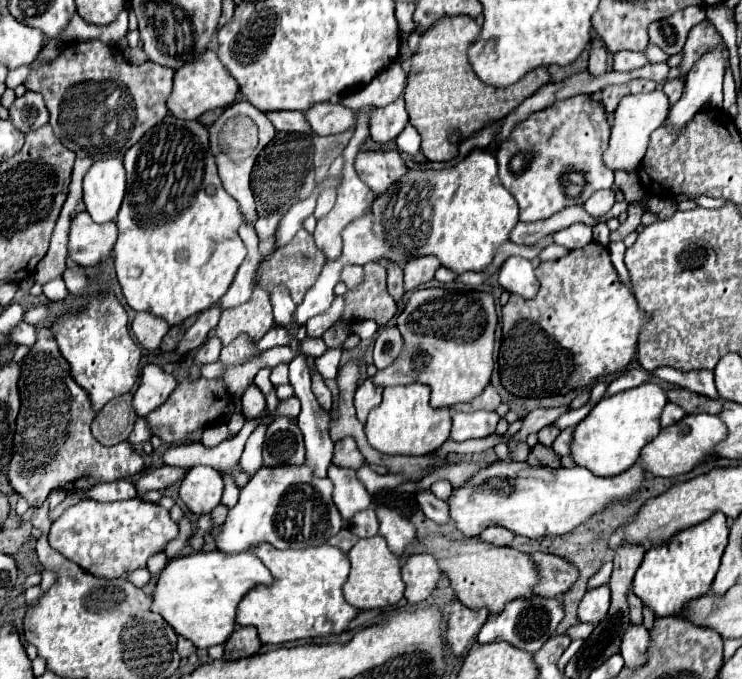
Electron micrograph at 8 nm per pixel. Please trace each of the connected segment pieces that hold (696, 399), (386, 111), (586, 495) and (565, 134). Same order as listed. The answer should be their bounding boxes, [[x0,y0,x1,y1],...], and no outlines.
[[667,388,723,414],[371,98,409,146],[449,462,647,538],[495,94,613,222]]

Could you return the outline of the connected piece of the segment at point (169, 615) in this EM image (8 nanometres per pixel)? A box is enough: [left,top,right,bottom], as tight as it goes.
[151,550,273,648]

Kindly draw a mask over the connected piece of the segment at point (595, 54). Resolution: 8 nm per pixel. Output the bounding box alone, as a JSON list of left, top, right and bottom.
[589,32,607,76]

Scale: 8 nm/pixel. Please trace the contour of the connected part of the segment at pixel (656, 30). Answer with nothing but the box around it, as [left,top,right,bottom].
[649,6,705,54]

